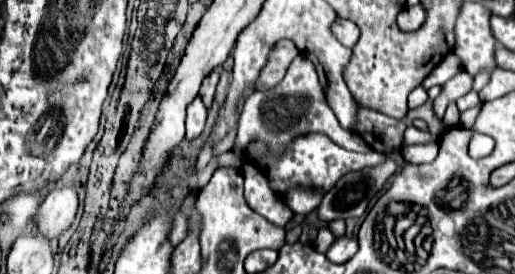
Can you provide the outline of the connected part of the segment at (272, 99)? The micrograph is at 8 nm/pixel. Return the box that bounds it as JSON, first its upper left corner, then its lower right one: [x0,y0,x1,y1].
[213,55,371,159]

